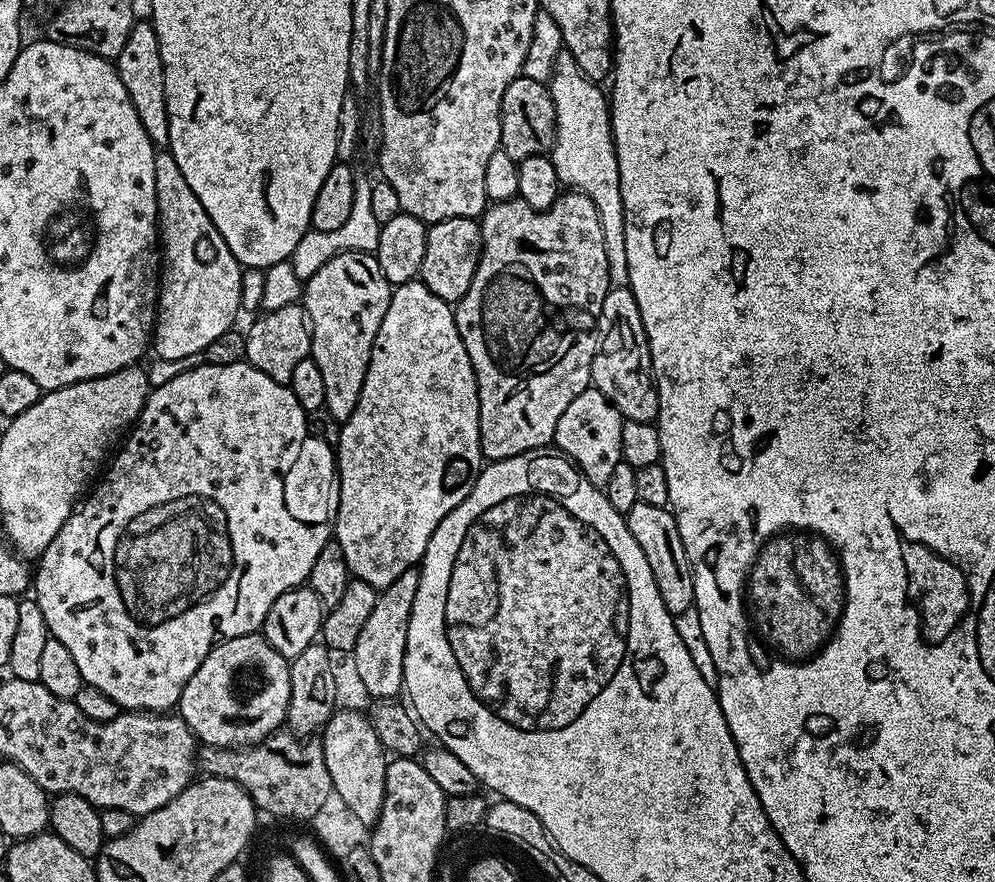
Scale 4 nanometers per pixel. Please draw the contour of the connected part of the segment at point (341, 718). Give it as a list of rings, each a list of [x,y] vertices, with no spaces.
[[[343,708],[333,712],[322,729],[326,770],[330,770],[333,792],[342,796],[359,821],[372,826],[382,810],[389,757],[371,719],[365,713],[363,716],[352,708]]]

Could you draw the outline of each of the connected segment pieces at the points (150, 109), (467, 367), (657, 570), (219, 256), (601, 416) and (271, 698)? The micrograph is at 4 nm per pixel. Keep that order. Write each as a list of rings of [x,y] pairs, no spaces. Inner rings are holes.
[[[137,19],[133,24],[126,46],[122,46],[122,54],[116,56],[114,63],[118,78],[122,78],[122,86],[126,86],[126,94],[130,94],[130,102],[153,145],[167,145],[170,126],[166,114],[166,74],[158,34],[147,19]]]
[[[419,278],[395,285],[392,289],[390,306],[386,310],[386,318],[382,318],[382,326],[378,326],[378,334],[374,338],[374,346],[370,354],[370,362],[366,370],[366,382],[362,386],[362,394],[358,398],[358,406],[354,406],[354,414],[343,421],[340,429],[340,442],[335,445],[335,460],[338,465],[338,499],[334,504],[334,538],[338,546],[342,546],[342,554],[346,554],[346,566],[355,579],[366,582],[374,589],[385,588],[408,568],[415,568],[423,561],[424,551],[442,518],[450,514],[450,510],[458,507],[470,494],[474,482],[480,476],[482,457],[480,455],[480,399],[476,389],[476,375],[470,362],[470,354],[466,354],[466,346],[458,334],[456,313],[453,305],[432,294]]]
[[[637,502],[626,514],[626,519],[630,534],[634,534],[634,542],[642,546],[642,554],[646,554],[646,562],[650,562],[658,594],[662,594],[662,602],[668,613],[675,618],[682,614],[682,610],[690,610],[696,603],[694,574],[688,561],[686,546],[682,546],[682,534],[678,534],[678,522],[672,511],[662,506],[646,506]]]
[[[167,150],[157,151],[154,158],[154,194],[156,195],[156,210],[158,213],[158,240],[162,245],[162,271],[158,276],[158,299],[156,302],[156,322],[154,331],[150,341],[151,347],[156,348],[155,355],[159,359],[166,358],[190,358],[190,354],[204,354],[207,347],[210,346],[215,339],[221,338],[222,334],[233,331],[236,315],[241,315],[240,299],[242,298],[242,265],[234,258],[234,254],[230,254],[230,246],[226,246],[226,242],[222,238],[222,234],[218,234],[218,230],[214,226],[214,222],[210,222],[210,214],[206,214],[206,210],[202,210],[202,202],[198,202],[198,194],[194,194],[194,190],[190,190],[190,186],[186,182],[186,178],[182,175],[182,170],[178,166],[178,162],[174,162],[172,153]]]
[[[589,386],[585,392],[578,394],[578,398],[574,398],[574,402],[570,402],[570,406],[566,406],[566,414],[558,418],[554,444],[592,485],[603,489],[610,482],[614,466],[622,463],[620,443],[623,425],[624,420],[617,408],[598,389]]]
[[[263,635],[235,636],[221,640],[210,654],[194,670],[190,682],[180,695],[178,715],[190,726],[201,745],[214,748],[239,748],[267,741],[273,732],[285,723],[290,702],[289,661],[274,646],[270,646]]]

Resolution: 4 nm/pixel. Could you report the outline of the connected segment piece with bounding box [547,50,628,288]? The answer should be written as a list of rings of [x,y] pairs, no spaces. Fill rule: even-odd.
[[[568,51],[558,54],[554,62],[548,92],[556,111],[556,139],[550,149],[550,159],[561,185],[586,194],[598,210],[598,222],[602,222],[602,238],[606,246],[608,283],[614,288],[628,287],[628,263],[626,262],[626,234],[624,233],[624,207],[618,178],[618,158],[612,141],[612,114],[610,100],[595,84],[592,76],[578,70],[578,62]]]

